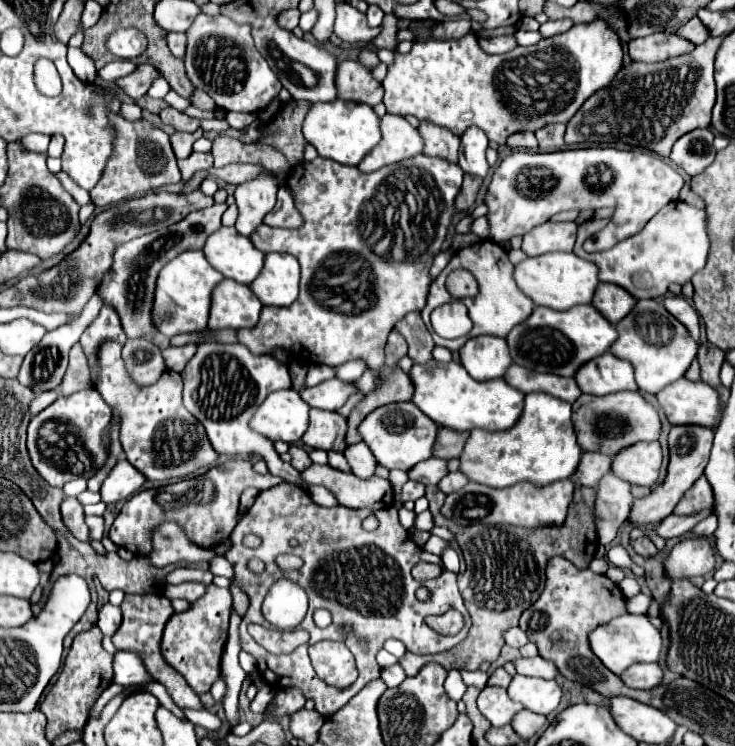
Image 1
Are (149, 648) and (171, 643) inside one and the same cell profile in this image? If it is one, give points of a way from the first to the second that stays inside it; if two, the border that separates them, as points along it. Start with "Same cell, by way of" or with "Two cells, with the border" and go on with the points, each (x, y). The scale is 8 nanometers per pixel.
Two cells, with the border (174, 612), (169, 621), (167, 621), (163, 631), (160, 644), (161, 655), (166, 664), (181, 673), (185, 681), (191, 686), (191, 689), (200, 696)

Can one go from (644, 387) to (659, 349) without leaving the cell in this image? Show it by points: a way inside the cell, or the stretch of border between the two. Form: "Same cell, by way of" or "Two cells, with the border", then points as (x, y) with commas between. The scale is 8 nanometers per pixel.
Same cell, by way of (651, 368)

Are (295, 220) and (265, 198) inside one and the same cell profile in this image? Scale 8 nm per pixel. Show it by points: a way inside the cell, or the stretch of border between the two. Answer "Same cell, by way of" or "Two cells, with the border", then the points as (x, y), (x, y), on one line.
Two cells, with the border (263, 224), (266, 214), (269, 214), (273, 210), (273, 207), (275, 207), (276, 205), (276, 196), (281, 185)

